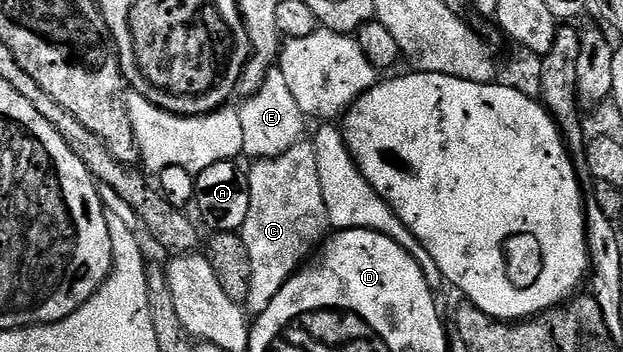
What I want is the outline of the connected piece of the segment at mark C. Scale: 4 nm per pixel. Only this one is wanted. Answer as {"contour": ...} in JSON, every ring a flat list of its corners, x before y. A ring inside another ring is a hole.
{"contour":[[301,139,282,155,261,157,251,164,252,170,249,168,246,173,250,211,246,211,246,223,238,232,246,243,246,251,250,251,250,295,246,309,249,314,258,315,274,303,274,295,313,256,330,226,311,140]]}

